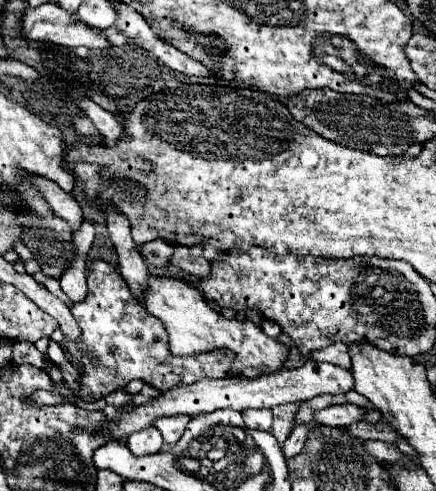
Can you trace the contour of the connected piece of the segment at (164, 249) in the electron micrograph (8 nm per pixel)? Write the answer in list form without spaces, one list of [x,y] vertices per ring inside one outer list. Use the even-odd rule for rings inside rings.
[[[154,239],[154,241],[150,241],[150,243],[144,243],[142,247],[140,247],[140,253],[152,263],[152,265],[156,265],[156,267],[160,267],[160,265],[164,265],[164,263],[168,263],[170,261],[170,257],[172,257],[172,243],[168,243],[168,241],[164,241],[164,239]]]

